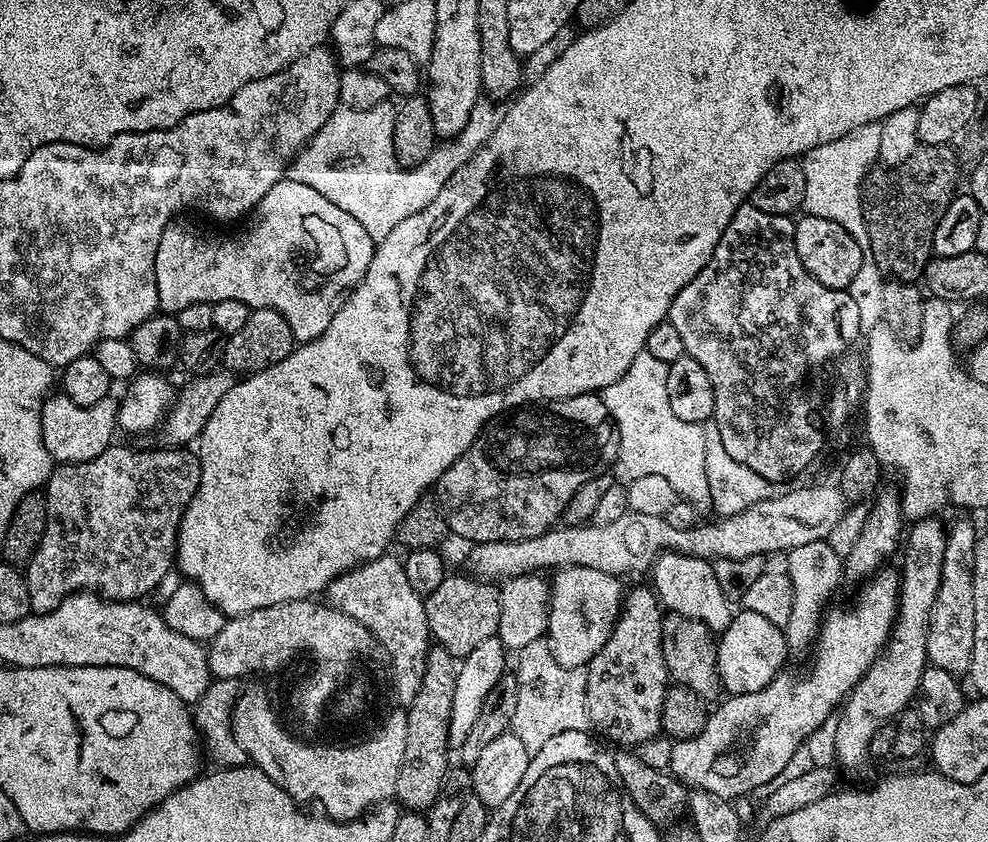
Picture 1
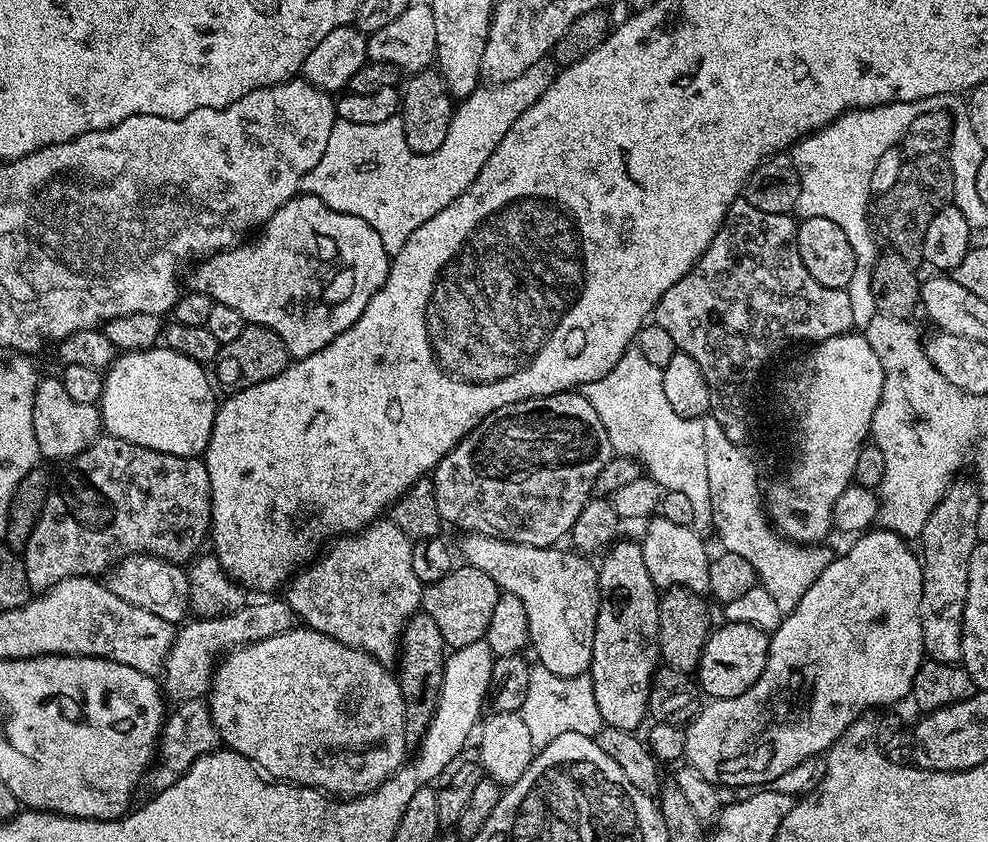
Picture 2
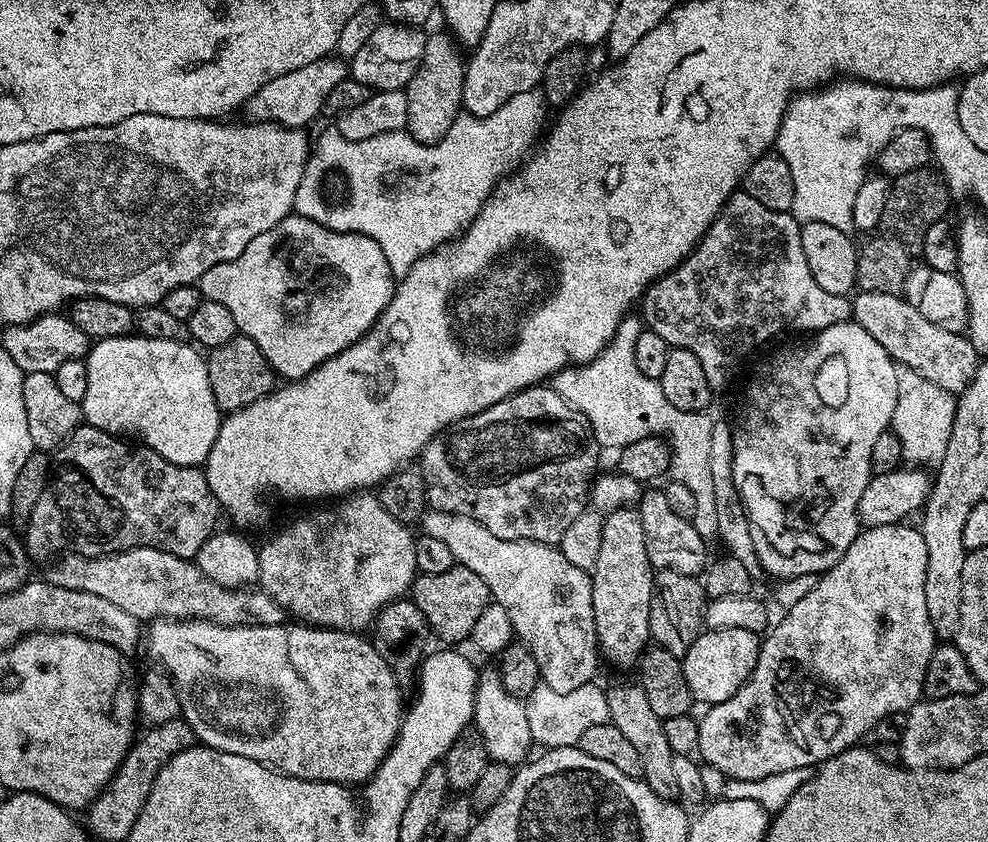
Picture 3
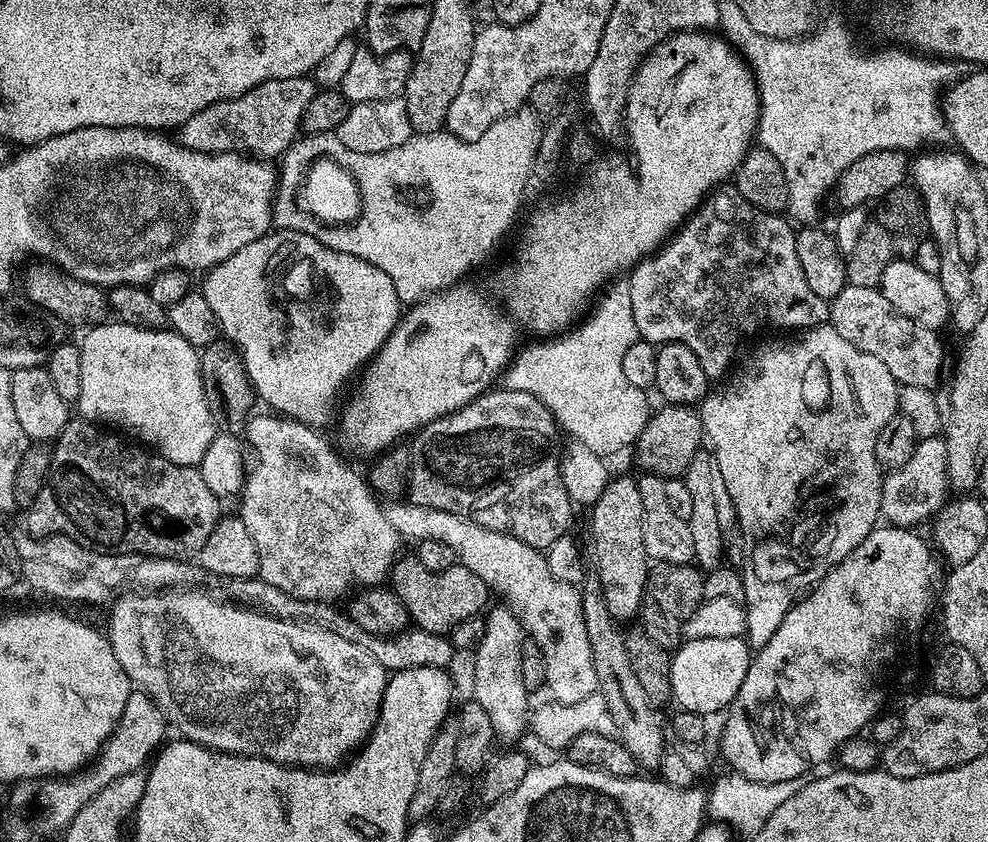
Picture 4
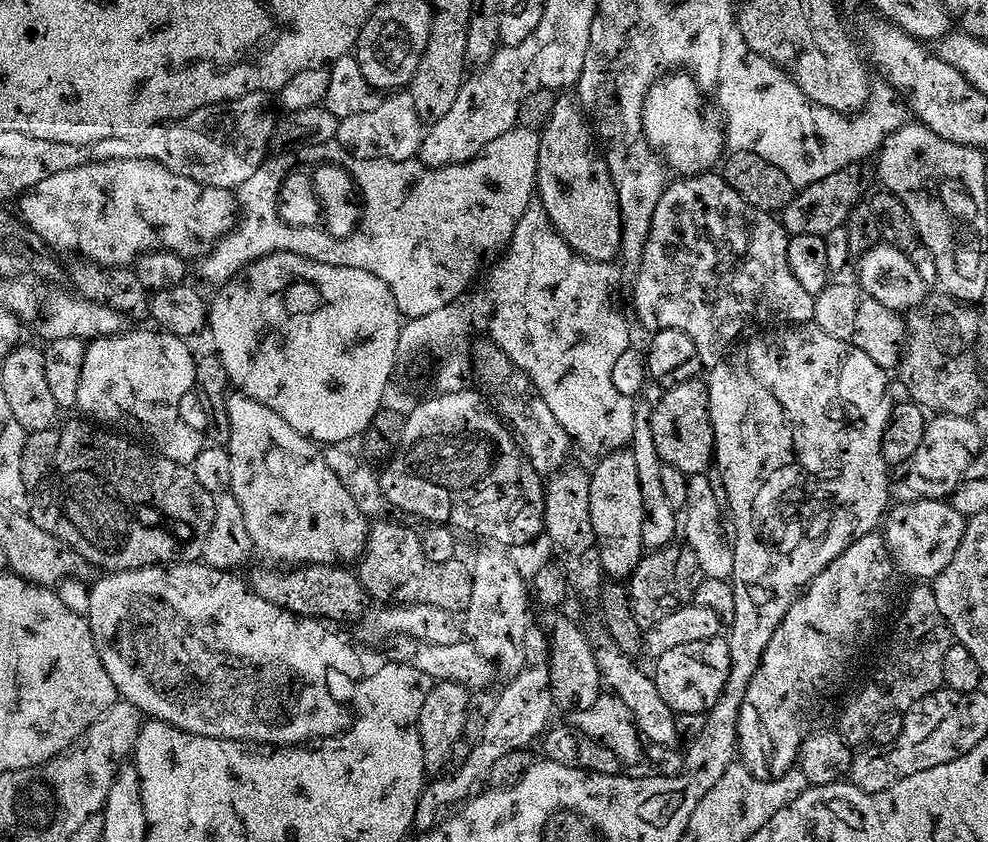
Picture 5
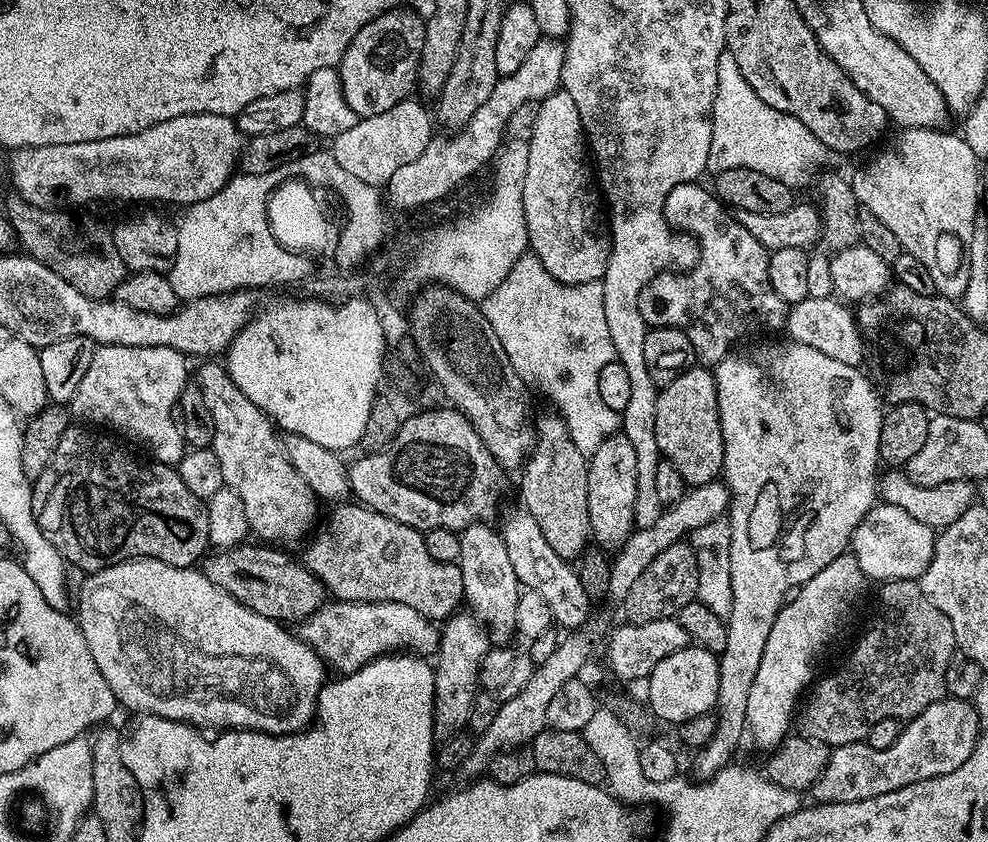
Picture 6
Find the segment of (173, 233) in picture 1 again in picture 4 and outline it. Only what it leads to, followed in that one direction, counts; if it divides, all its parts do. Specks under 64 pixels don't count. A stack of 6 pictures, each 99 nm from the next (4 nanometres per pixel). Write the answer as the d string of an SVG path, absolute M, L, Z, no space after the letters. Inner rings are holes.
M295 228L269 230L262 238L250 242L250 246L242 246L242 250L238 250L238 254L234 254L230 258L226 258L226 262L215 264L205 276L208 277L204 280L202 291L206 302L210 302L210 310L214 310L223 339L238 349L255 395L261 401L264 399L272 407L269 409L273 413L290 420L296 420L300 424L309 425L317 430L323 429L323 424L331 422L332 411L336 408L336 399L339 398L340 391L347 386L348 379L352 375L355 377L375 356L386 342L388 335L396 329L396 323L402 315L402 305L394 290L394 282L390 282L390 278L386 278L386 274L382 274L382 270L378 270L378 266L370 266L370 262L366 262L362 258L354 258L352 254L342 254L338 250L330 250L325 244L318 242L318 238L305 232L297 232Z

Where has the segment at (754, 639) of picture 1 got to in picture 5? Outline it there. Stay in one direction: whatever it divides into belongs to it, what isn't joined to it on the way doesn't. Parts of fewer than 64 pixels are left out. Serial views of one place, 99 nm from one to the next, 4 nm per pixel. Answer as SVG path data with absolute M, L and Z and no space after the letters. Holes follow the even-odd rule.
M720 636L702 642L685 642L682 646L673 646L666 650L666 654L655 657L654 664L654 679L658 692L674 713L709 712L714 702L718 702L718 694L722 694L722 686L726 686L726 678L732 665L727 639Z

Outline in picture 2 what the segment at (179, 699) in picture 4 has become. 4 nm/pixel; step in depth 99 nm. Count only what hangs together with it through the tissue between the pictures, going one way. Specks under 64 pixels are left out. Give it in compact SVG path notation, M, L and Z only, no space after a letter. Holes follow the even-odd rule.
M299 626L289 630L281 630L276 636L259 640L253 644L245 644L225 655L217 663L212 674L212 687L208 689L208 709L212 715L214 726L218 730L223 747L230 752L237 752L245 756L251 764L256 765L261 773L267 774L271 779L285 784L299 784L302 788L316 788L333 798L351 798L365 796L374 791L382 782L386 782L400 765L405 763L410 752L410 745L406 742L404 733L404 703L400 681L392 676L387 667L379 664L370 654L361 648L351 648L349 644L338 642L326 634L316 632L307 626Z

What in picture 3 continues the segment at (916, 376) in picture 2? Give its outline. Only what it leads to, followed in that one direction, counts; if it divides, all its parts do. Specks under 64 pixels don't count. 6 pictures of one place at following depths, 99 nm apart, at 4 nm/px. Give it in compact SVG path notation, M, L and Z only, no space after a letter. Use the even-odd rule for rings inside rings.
M904 365L897 367L898 395L890 425L896 437L902 442L904 460L914 466L934 466L938 459L938 438L950 440L956 413L955 395L940 386L922 378L916 371Z

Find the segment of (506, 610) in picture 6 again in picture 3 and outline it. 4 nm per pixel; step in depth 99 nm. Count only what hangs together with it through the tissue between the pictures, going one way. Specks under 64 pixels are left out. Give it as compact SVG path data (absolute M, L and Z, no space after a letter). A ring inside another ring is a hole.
M490 666L476 678L476 697L472 707L475 731L486 742L489 757L498 764L520 766L529 759L528 751L534 748L530 722L526 722L525 701L510 695L504 687L497 669Z

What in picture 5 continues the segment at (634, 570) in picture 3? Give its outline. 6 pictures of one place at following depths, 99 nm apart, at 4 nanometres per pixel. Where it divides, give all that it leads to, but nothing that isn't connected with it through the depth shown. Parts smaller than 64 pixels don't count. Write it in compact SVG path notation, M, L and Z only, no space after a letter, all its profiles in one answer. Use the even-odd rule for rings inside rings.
M627 447L607 452L590 468L590 522L594 526L596 545L602 558L605 577L624 582L631 577L646 549L642 542L642 486L638 486L638 466L634 466L634 454Z

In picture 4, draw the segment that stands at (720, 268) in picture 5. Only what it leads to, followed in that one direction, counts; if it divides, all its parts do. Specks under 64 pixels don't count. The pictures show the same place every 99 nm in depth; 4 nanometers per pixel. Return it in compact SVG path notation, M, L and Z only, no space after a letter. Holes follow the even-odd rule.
M735 187L715 189L651 256L645 256L631 269L626 283L639 339L657 346L686 345L694 350L694 358L702 362L709 381L716 382L728 367L733 367L736 347L759 328L773 324L776 328L803 330L825 323L830 316L829 301L818 298L806 283L806 274L802 274L798 262L796 232L784 218L756 208Z

